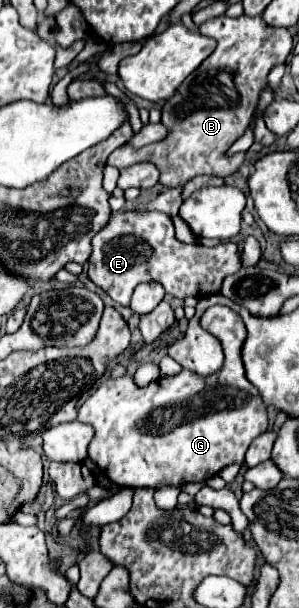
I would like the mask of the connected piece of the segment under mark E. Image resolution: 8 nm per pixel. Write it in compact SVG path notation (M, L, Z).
M114 212L108 224L92 238L88 278L100 286L114 302L128 306L132 292L142 282L160 282L174 298L210 296L220 292L222 280L242 268L236 242L220 242L216 248L184 244L176 240L170 216L162 212Z

